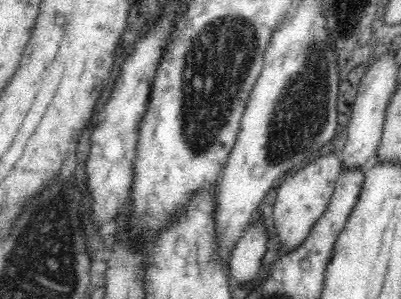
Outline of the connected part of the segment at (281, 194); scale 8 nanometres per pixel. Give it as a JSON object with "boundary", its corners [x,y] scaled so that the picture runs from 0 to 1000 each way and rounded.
{"boundary":[[[796,508],[788,532],[771,542],[731,585],[713,585],[691,625],[683,672],[683,779],[701,813],[736,833],[776,779],[778,756],[813,702],[830,652],[838,605],[850,575],[850,545],[835,508]]]}

